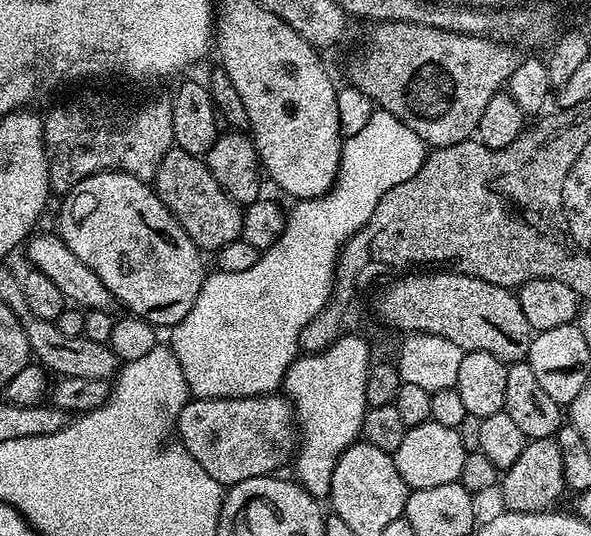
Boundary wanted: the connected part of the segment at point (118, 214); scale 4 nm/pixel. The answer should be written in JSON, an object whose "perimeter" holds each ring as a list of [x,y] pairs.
{"perimeter":[[[105,171],[103,173],[92,173],[88,177],[83,177],[81,181],[75,182],[71,186],[72,194],[64,201],[64,206],[60,209],[60,230],[58,236],[60,240],[66,243],[66,247],[70,247],[70,251],[82,263],[86,263],[86,267],[90,267],[90,271],[94,271],[94,275],[98,275],[98,279],[102,279],[102,283],[112,293],[113,298],[117,302],[121,301],[125,305],[127,312],[134,317],[146,319],[157,327],[171,327],[178,324],[182,319],[186,319],[186,315],[190,311],[190,307],[194,307],[194,299],[198,299],[200,288],[204,285],[206,276],[206,268],[202,261],[202,251],[197,247],[193,240],[186,234],[183,227],[176,221],[176,216],[162,204],[160,196],[156,193],[155,188],[147,181],[140,181],[134,175],[122,173],[119,171]]]}

